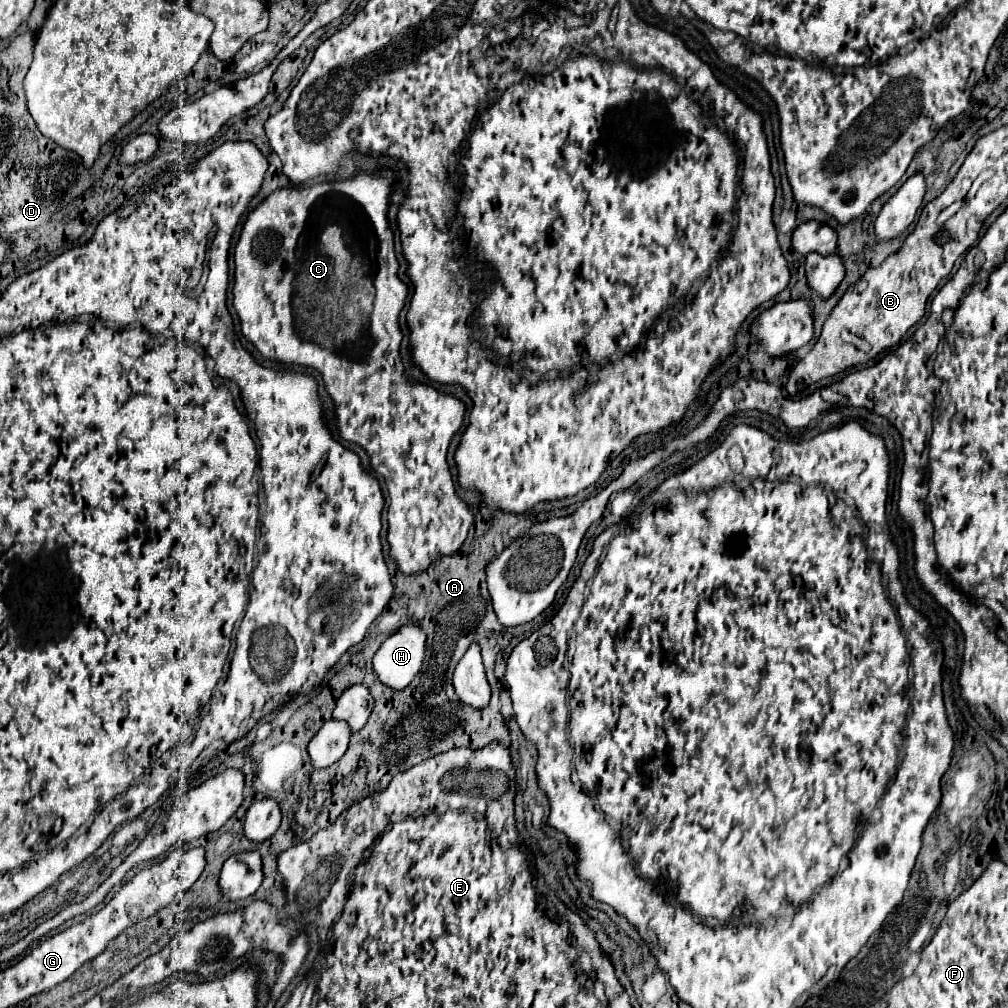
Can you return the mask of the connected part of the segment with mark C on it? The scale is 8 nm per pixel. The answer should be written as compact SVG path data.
M360 172L354 178L338 180L338 182L324 182L324 184L314 184L302 190L276 190L272 192L260 206L256 206L250 214L248 220L242 228L234 262L236 262L236 284L234 284L234 308L240 316L240 328L242 334L256 346L256 350L270 360L278 360L288 366L308 366L320 372L324 378L324 384L328 392L332 394L336 402L336 416L338 416L338 430L344 440L360 444L372 458L372 468L376 474L382 474L388 486L390 494L390 511L388 512L388 534L387 540L390 545L390 554L396 560L398 568L404 574L414 574L418 570L426 570L438 556L454 554L460 550L462 542L466 540L466 534L474 522L474 514L466 506L464 500L458 500L448 462L446 462L446 450L450 446L450 440L454 432L461 426L465 416L465 406L458 398L442 394L434 388L428 388L424 384L414 384L406 380L402 358L400 358L400 344L402 344L402 332L398 326L398 314L404 306L408 287L398 278L398 260L394 252L394 240L392 240L392 230L388 226L386 210L388 210L388 200L390 200L390 184L396 180L392 172L382 172L378 176L370 176Z

